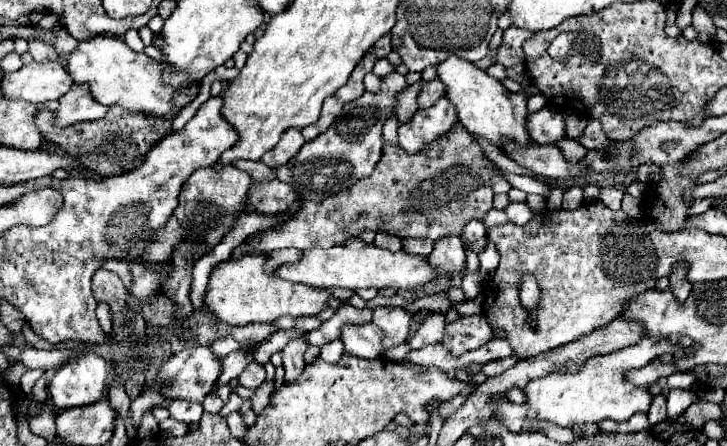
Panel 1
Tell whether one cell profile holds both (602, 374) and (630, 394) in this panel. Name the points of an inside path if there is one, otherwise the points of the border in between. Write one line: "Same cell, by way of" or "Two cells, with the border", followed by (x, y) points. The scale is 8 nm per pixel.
Same cell, by way of (614, 391)

